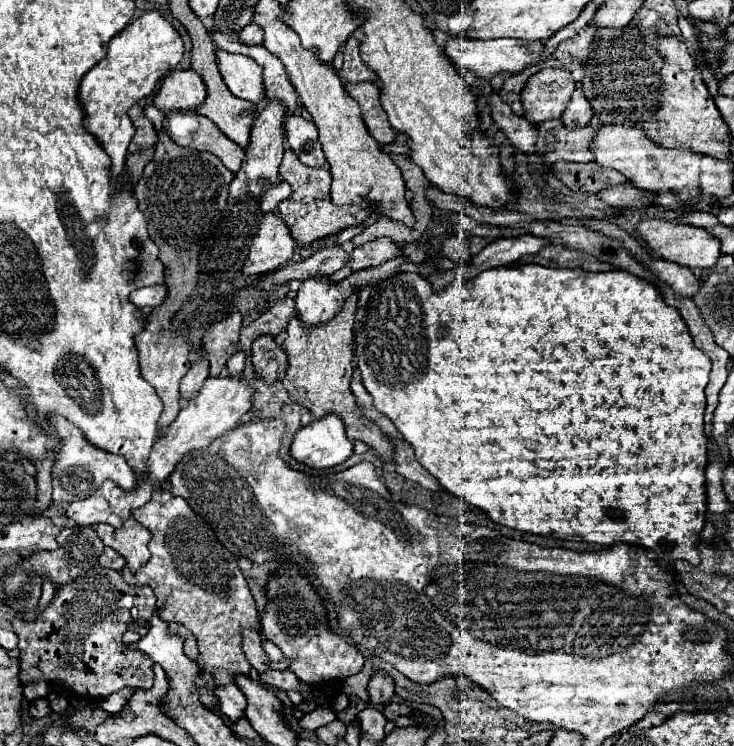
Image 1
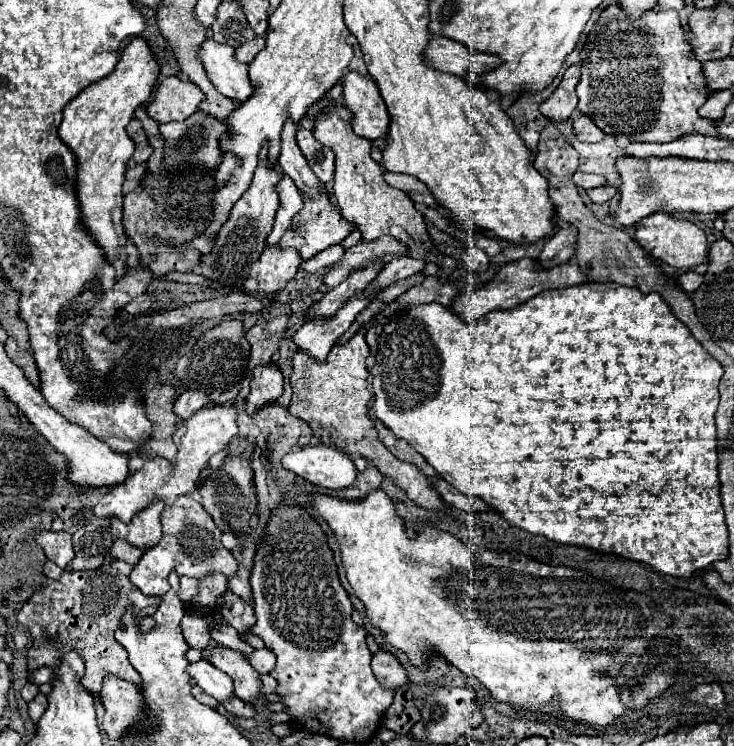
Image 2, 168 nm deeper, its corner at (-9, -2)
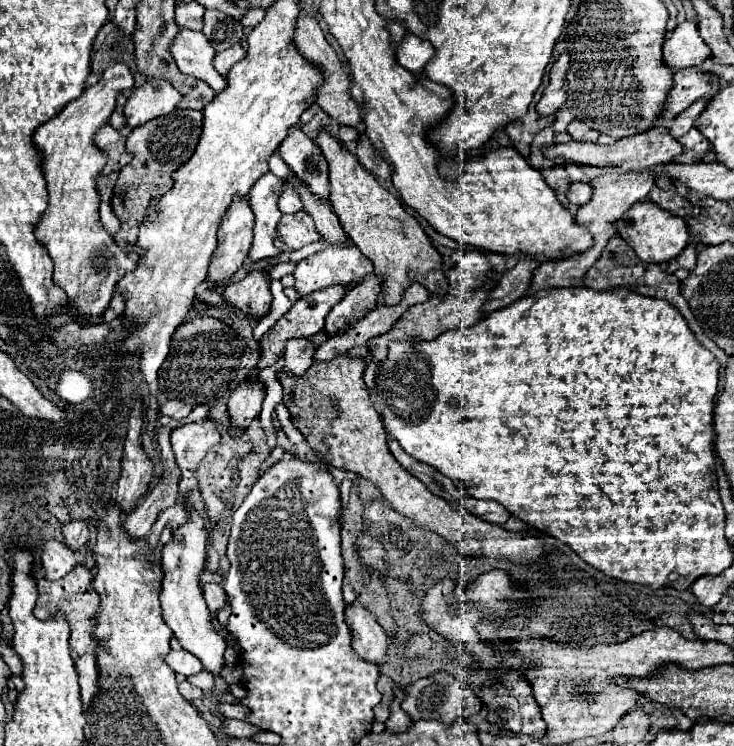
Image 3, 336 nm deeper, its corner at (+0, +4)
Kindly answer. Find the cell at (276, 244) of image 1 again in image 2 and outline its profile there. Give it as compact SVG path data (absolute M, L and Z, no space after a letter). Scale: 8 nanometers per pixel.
M265 247L261 257L251 265L249 277L243 283L243 291L255 297L273 299L281 293L289 279L295 277L301 257L297 249L281 249L281 247Z

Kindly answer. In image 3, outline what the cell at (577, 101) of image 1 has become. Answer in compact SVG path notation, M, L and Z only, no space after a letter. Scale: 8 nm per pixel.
M574 119L574 121L568 125L566 131L570 133L570 137L572 137L574 141L590 141L590 143L596 143L596 141L598 141L598 135L600 135L598 131L586 127L580 119Z

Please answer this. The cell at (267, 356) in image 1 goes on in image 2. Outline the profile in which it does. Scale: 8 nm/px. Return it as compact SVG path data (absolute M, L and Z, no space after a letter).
M259 365L253 371L251 393L247 395L247 413L255 413L267 403L275 403L283 395L283 375L275 365Z

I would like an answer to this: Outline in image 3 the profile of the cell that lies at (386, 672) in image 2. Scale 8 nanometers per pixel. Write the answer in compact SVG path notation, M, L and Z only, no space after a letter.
M358 601L346 607L346 623L352 633L352 649L370 663L382 665L388 655L388 637L376 623L374 615L364 609Z

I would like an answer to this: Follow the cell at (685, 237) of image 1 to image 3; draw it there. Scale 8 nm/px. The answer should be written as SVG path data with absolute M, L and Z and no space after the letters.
M640 201L634 207L630 207L622 219L618 219L616 229L620 233L620 237L636 251L636 255L642 261L672 261L674 257L678 257L682 253L682 249L688 245L690 241L690 233L686 227L686 221L662 207L658 207L652 201Z

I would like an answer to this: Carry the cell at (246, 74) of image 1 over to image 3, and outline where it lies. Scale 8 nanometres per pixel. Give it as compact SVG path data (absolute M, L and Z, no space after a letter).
M180 29L170 49L182 73L206 81L216 93L220 93L228 85L228 79L214 69L216 51L210 41L206 41L206 35L202 31Z

